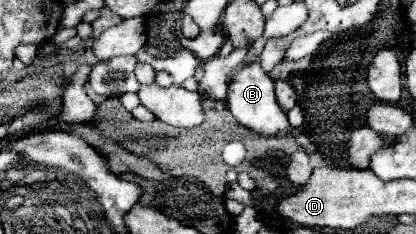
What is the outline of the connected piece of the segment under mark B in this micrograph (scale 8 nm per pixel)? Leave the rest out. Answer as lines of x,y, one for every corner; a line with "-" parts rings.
257,61
243,65
243,67
231,77
229,93
227,93
227,99
225,99
225,101
227,101
229,111
235,115
235,119
237,119
241,125
245,125
245,127
249,127
249,129
253,129
253,131
257,131
257,133
261,133
261,135
285,133
285,135
293,137
301,147
305,147
307,153
311,153
311,155
317,153
317,147
313,145
313,141
311,141
305,133
297,135
297,129
293,129
293,127
289,125
287,115
281,111
281,107
279,107
279,103
277,103
277,99
275,99
273,79
261,69
261,65
259,65

